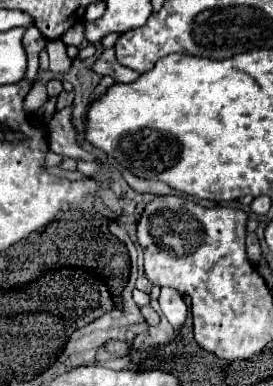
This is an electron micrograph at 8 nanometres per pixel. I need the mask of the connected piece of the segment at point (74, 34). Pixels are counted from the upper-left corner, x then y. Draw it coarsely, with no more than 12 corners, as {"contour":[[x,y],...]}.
{"contour":[[84,21],[64,33],[66,45],[80,45],[84,41]]}

